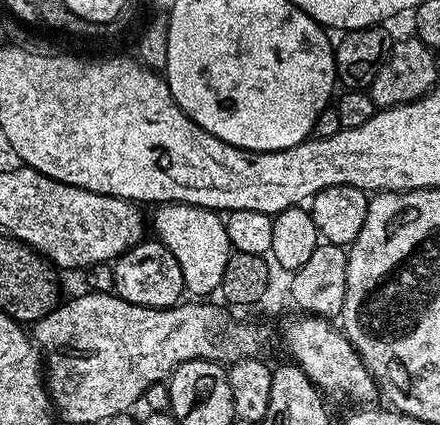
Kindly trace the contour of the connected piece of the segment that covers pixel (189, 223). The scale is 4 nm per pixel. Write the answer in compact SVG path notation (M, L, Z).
M159 204L153 209L152 228L157 239L180 262L186 292L194 298L206 298L209 292L217 293L222 286L224 266L228 266L232 247L228 238L226 221L211 208L197 208L195 204Z

